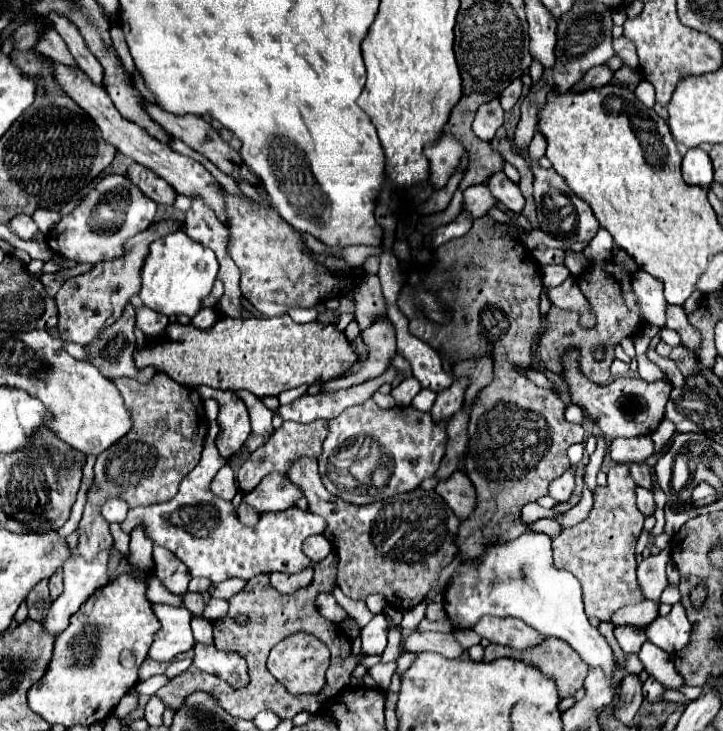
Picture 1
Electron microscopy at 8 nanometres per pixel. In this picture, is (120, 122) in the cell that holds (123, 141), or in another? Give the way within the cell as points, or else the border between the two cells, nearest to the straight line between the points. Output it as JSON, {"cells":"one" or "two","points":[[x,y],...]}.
{"cells":"one","points":[[118,132]]}

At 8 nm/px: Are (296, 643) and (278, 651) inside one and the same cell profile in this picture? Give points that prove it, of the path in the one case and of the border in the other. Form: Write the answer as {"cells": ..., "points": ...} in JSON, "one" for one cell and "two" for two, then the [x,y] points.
{"cells":"one","points":[[280,648]]}

